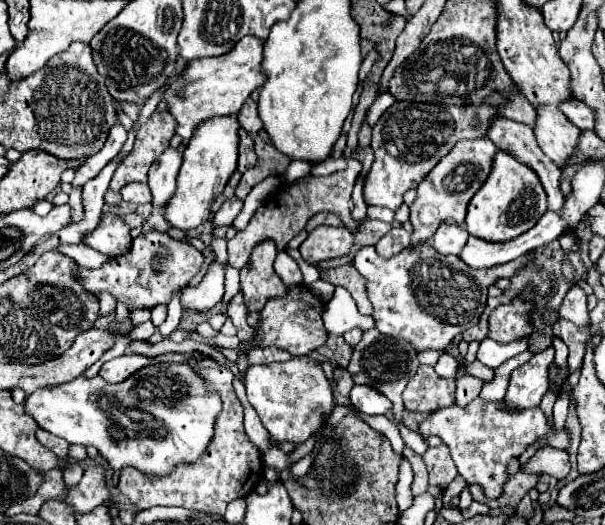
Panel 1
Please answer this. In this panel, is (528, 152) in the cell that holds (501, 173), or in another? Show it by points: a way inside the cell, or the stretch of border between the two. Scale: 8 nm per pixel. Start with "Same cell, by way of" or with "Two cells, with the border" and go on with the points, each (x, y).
Two cells, with the border (498, 149), (508, 151), (513, 157), (516, 157), (520, 162), (525, 163), (525, 165), (532, 167), (532, 170), (536, 171), (547, 192), (548, 210)

